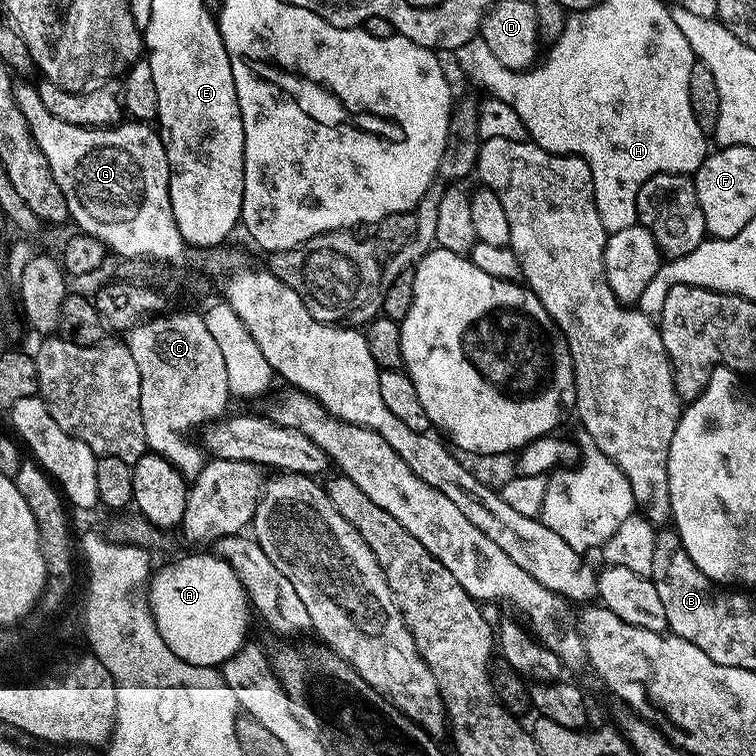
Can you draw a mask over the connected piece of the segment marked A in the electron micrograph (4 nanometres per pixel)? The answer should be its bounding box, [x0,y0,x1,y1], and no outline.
[148,554,250,668]

